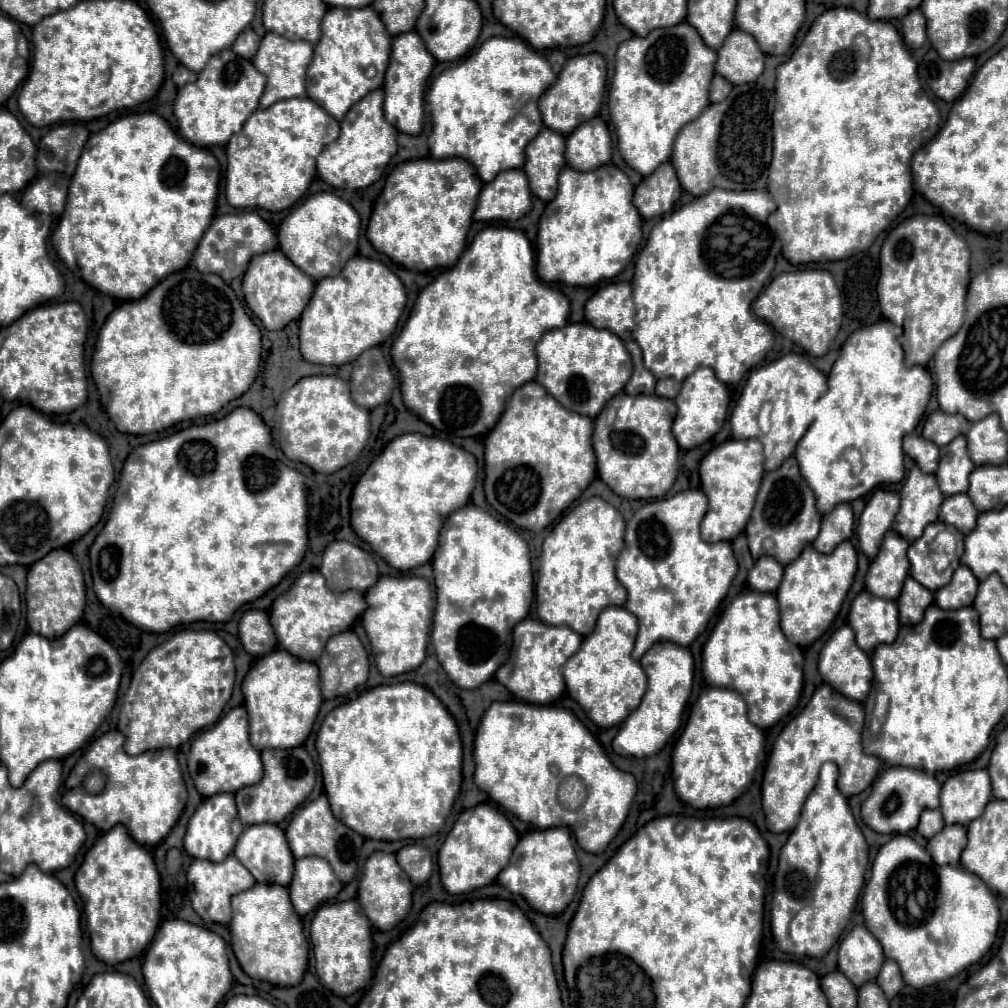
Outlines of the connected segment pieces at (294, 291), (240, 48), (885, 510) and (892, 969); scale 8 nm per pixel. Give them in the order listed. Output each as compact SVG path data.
M279 249L253 257L243 277L245 303L271 331L283 329L287 323L297 321L305 305L309 303L313 289L315 289L315 281L309 275L305 275L301 269L297 269L297 265L293 265Z
M249 27L249 29L245 29L245 31L237 37L237 41L233 43L233 51L235 51L237 55L245 57L245 59L253 59L255 53L257 53L257 45L259 45L259 43L261 43L261 37Z
M879 489L871 495L865 511L861 513L857 535L859 535L859 547L869 561L877 557L877 549L881 547L883 535L891 527L897 509L899 509L899 495L893 491Z
M885 961L885 965L881 967L881 973L877 977L877 985L881 985L883 993L893 999L901 987L903 987L903 977L901 977L901 971L899 971L899 965L895 961Z

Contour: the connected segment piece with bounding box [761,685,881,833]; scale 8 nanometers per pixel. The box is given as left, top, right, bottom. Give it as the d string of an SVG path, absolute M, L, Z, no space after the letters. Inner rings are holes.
M821 685L813 693L809 705L795 719L791 719L791 723L779 733L769 753L761 785L765 821L771 833L791 831L797 825L801 807L811 789L815 787L819 767L825 761L833 761L839 767L837 789L845 797L857 795L873 783L881 769L881 761L873 755L863 753L863 717L863 707L859 703L841 697L839 693L835 693L831 685Z

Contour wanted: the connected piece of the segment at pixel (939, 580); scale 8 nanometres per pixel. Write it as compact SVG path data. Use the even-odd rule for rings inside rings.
M931 523L925 527L925 533L911 543L907 557L911 561L911 577L925 585L929 591L937 591L951 581L955 569L960 565L959 556L963 553L963 535L947 523Z

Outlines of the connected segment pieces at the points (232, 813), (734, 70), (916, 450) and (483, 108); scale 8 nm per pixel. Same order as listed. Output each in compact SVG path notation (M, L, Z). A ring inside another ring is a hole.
M219 793L213 797L203 799L203 803L197 807L197 811L191 815L187 833L185 833L185 851L195 859L207 859L207 861L223 861L233 853L233 845L237 843L237 837L243 833L243 825L237 815L237 807L231 793Z
M733 29L729 33L729 37L725 39L723 47L717 51L719 59L715 65L715 71L719 75L723 75L727 81L731 81L733 85L743 85L743 83L753 83L761 73L763 73L763 61L765 61L765 53L759 49L757 41L753 41L753 37L741 29Z
M911 433L903 439L903 451L919 465L923 473L935 473L939 465L939 447L933 445L933 441Z
M491 37L481 49L459 61L457 65L443 71L431 85L427 95L427 105L433 119L433 131L429 137L429 149L433 159L461 157L469 161L479 177L489 183L497 173L505 169L519 169L525 165L525 145L543 129L539 99L549 85L553 85L555 73L545 57L535 53L535 49L519 37Z

